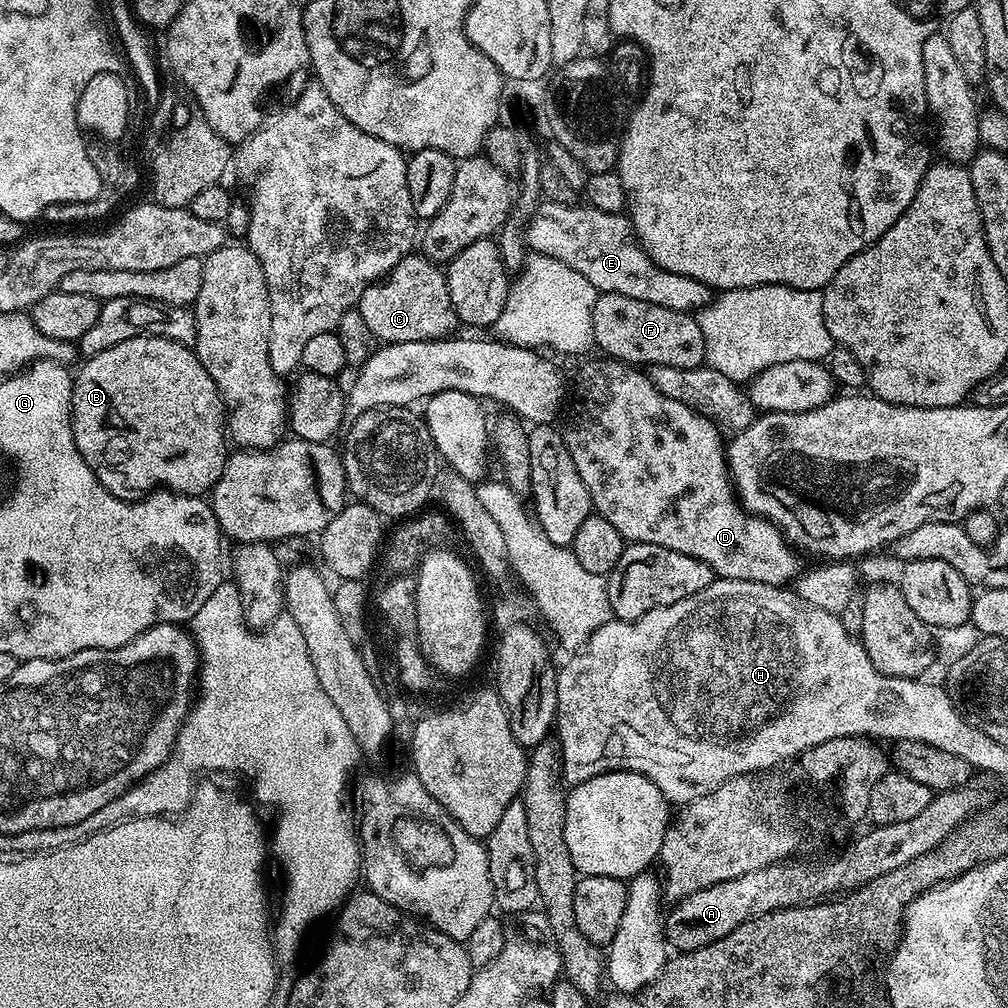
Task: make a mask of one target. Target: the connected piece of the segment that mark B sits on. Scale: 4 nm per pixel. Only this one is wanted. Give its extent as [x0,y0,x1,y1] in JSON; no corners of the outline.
[72,336,230,497]

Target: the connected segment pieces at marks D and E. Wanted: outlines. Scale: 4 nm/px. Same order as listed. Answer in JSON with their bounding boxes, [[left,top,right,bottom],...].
[[562,358,801,586],[522,202,713,313]]

